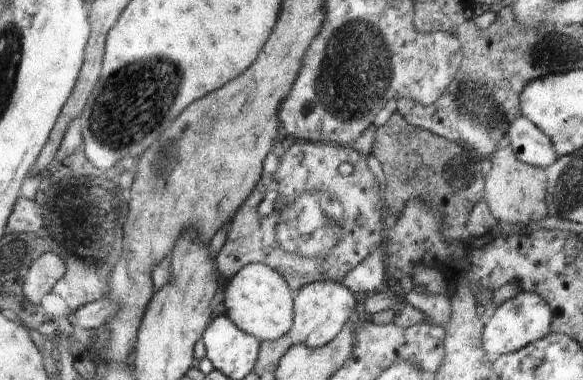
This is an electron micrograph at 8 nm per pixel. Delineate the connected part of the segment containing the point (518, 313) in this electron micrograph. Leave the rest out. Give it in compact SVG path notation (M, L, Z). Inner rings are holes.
M519 292L497 308L493 317L483 324L482 346L494 358L519 352L533 341L546 337L552 331L553 310L547 307L545 299L537 293Z

